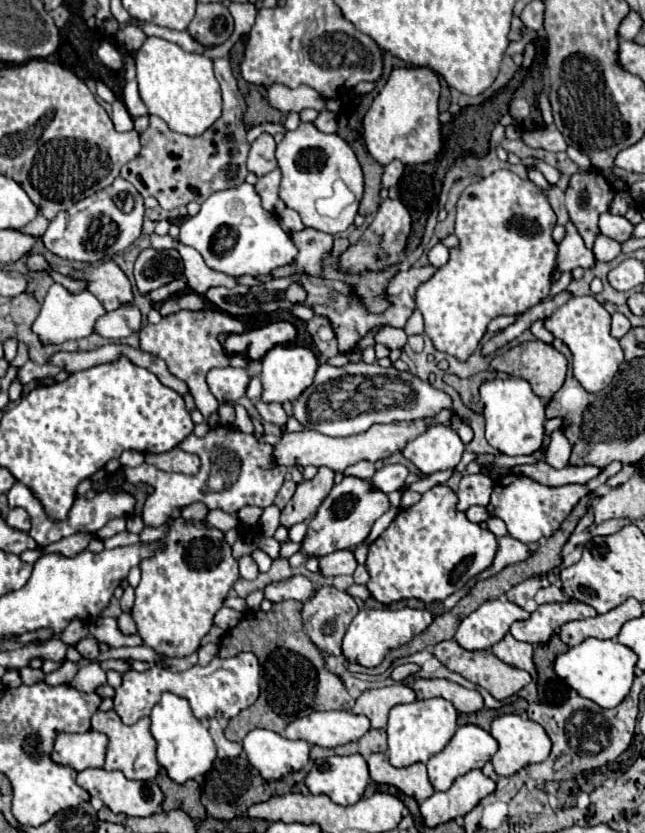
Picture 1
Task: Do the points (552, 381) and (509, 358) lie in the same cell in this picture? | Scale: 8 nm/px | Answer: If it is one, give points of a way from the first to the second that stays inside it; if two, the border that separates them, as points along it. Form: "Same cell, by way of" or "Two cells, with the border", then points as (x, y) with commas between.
Same cell, by way of (531, 372)

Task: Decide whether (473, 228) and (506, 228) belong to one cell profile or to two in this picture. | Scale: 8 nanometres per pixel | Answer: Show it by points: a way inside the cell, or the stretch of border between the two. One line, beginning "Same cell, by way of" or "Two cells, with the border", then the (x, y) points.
Same cell, by way of (490, 229)

